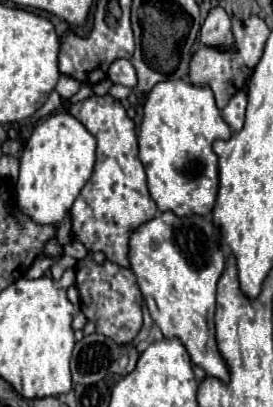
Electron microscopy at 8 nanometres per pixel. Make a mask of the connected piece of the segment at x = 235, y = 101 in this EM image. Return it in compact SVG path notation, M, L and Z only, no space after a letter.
M238 91L230 99L230 103L222 109L222 117L232 131L240 131L240 127L244 125L244 107L246 107L246 91Z

